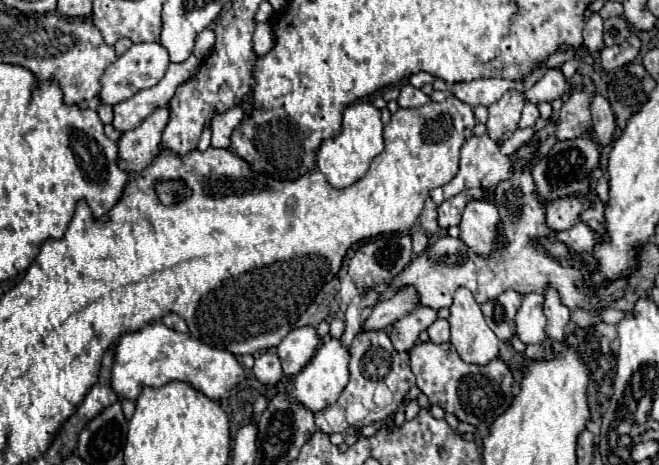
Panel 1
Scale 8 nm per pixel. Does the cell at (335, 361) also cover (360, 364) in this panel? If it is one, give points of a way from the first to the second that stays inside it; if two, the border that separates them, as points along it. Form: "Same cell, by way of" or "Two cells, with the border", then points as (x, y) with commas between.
Two cells, with the border (314, 413), (335, 404), (341, 392), (349, 383), (349, 348)

